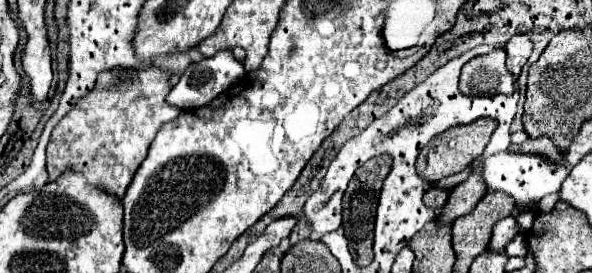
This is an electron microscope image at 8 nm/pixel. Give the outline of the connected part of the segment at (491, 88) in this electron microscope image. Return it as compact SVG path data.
M493 49L463 65L459 91L465 95L511 95L515 79L505 67L505 49Z

